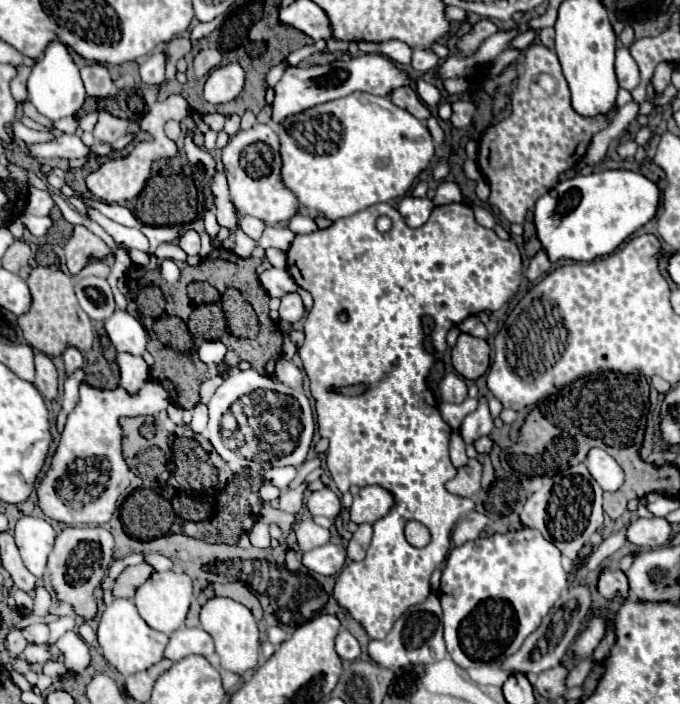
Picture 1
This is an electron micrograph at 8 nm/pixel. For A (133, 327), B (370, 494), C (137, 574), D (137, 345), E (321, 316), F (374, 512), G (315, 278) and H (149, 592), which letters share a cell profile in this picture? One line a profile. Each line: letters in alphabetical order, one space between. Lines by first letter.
A D
B F
C
E G
H

